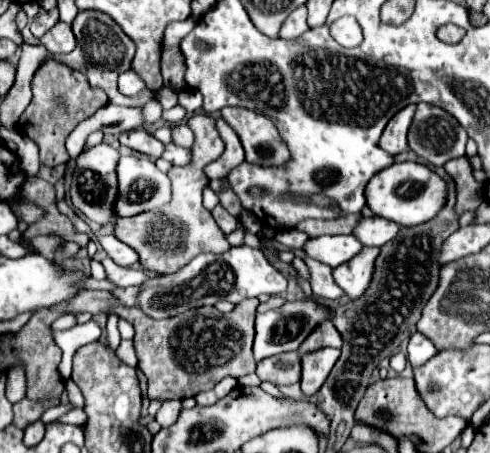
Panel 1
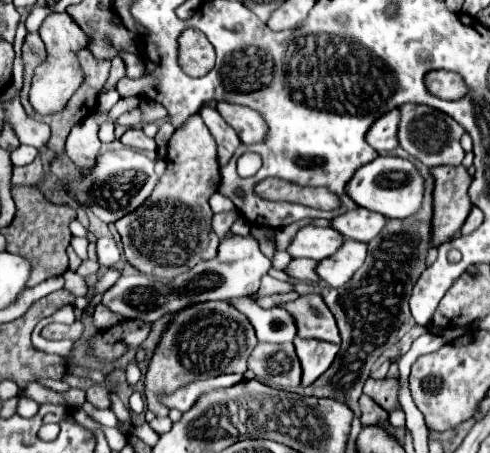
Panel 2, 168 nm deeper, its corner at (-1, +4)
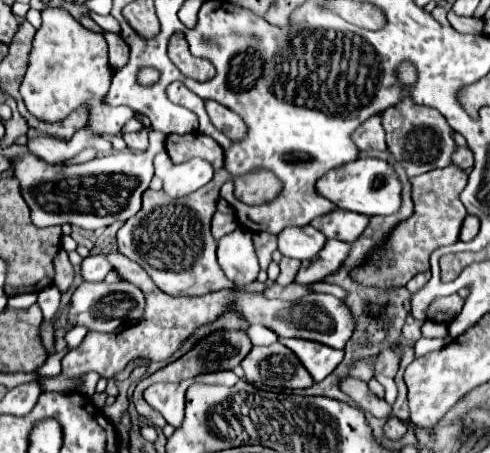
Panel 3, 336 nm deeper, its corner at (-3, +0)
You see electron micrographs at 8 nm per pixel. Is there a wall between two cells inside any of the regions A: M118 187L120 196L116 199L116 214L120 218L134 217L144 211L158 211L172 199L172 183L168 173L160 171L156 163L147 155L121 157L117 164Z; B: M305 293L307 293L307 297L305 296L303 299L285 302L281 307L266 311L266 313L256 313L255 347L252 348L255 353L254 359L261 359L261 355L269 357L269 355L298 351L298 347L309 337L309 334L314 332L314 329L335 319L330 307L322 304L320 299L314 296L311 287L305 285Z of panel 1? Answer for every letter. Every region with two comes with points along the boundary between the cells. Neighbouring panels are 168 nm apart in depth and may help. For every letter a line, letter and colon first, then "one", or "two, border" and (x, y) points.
A: one
B: one

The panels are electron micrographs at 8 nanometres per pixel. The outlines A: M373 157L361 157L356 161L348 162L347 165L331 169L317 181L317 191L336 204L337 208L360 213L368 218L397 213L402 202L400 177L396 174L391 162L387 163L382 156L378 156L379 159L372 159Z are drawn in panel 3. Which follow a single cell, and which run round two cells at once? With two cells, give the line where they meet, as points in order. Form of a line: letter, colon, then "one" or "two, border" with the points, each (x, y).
A: one

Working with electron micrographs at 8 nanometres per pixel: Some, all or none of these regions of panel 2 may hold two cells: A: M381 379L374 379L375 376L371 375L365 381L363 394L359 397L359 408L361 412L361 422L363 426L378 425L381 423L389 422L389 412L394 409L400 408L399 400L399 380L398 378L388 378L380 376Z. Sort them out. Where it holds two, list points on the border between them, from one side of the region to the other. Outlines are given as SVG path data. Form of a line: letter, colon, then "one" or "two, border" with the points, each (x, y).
A: two, border (363, 394), (367, 394), (388, 412)

